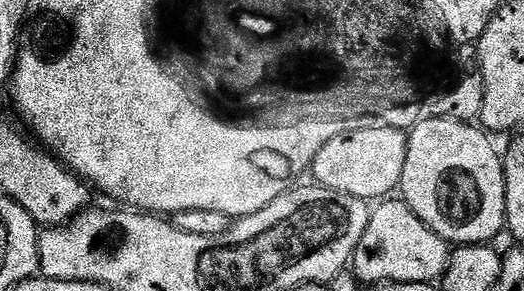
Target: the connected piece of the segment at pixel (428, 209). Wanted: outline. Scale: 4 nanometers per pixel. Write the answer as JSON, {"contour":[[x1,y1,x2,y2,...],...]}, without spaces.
{"contour":[[428,116,414,130,408,131,407,137,409,147,399,194,411,212,415,212,431,232,454,247,492,243,493,237,505,230,505,164,489,139,492,137,477,124]]}

